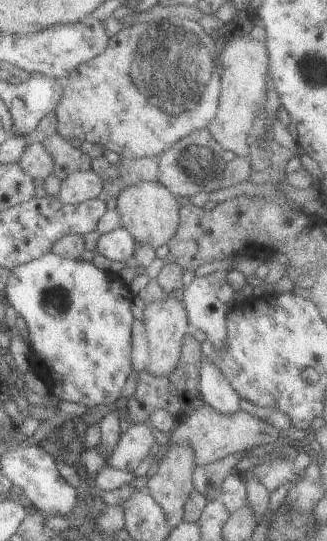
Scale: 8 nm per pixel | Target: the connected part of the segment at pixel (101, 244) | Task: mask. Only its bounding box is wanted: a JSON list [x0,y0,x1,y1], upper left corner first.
[90,228,134,261]

